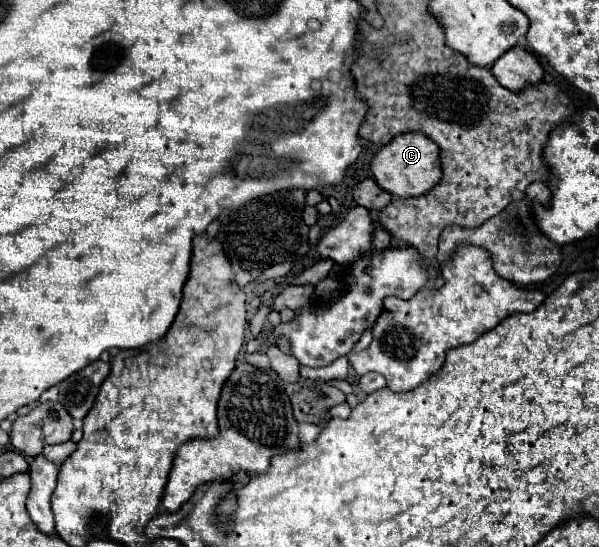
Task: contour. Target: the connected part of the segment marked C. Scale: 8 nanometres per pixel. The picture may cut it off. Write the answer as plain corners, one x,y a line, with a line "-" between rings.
419,131
403,133
393,137
371,161
371,173
381,189
395,197
417,197
427,193
427,189
435,187
441,177
441,161
439,147

